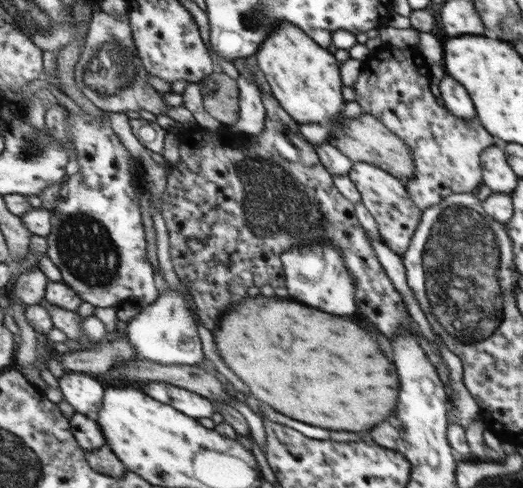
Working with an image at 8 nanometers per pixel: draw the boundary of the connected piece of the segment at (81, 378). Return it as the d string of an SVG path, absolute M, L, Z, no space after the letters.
M65 371L65 374L58 378L59 388L63 392L64 400L75 409L75 412L83 415L93 415L100 411L104 405L105 388L96 375L85 372Z

